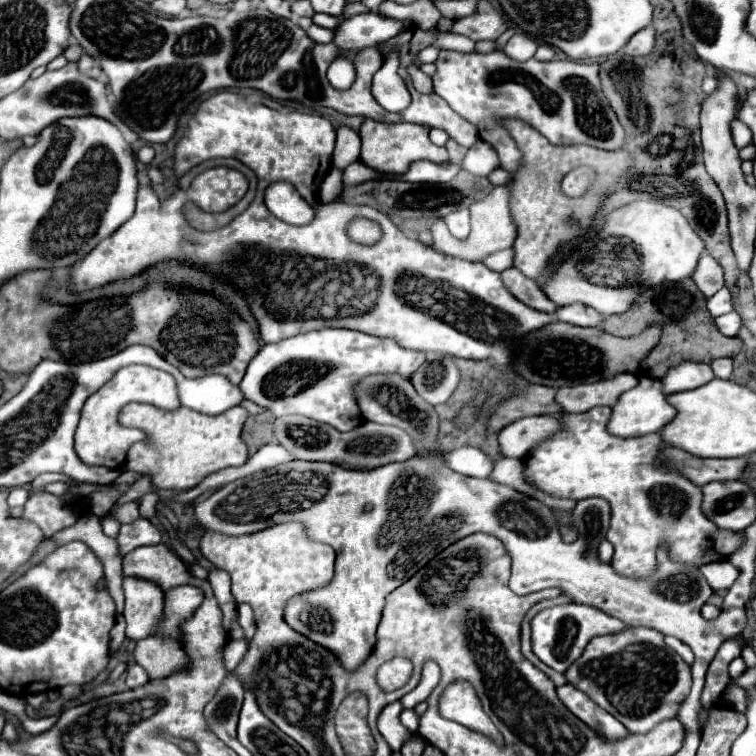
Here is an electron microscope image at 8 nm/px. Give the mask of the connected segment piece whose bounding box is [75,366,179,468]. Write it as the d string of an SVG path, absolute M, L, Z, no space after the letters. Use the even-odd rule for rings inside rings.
M125 366L117 370L117 374L101 386L83 406L81 410L81 420L75 432L75 452L83 460L83 464L89 466L107 466L107 468L117 468L117 462L127 460L127 450L136 441L147 439L147 435L135 428L123 428L117 422L117 414L121 406L129 402L149 402L161 410L175 410L179 408L179 398L177 398L177 388L173 384L173 378L149 378L149 374L143 374L143 366Z

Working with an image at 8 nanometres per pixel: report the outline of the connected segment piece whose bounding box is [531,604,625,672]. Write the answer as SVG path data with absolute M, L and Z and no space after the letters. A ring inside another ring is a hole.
M565 604L565 606L553 606L543 612L539 612L531 622L531 638L533 638L533 652L539 656L541 662L551 666L557 672L565 672L585 650L589 644L589 638L603 636L603 634L615 634L621 632L625 624L593 606L587 604Z

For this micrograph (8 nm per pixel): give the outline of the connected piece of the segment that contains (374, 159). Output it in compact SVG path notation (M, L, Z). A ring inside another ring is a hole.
M367 120L367 122L363 122L359 136L361 136L361 160L383 174L401 174L407 170L407 166L413 160L421 160L421 158L429 158L431 162L449 160L447 150L435 146L429 140L429 128L421 126L421 124L409 124L409 122L385 124L385 122L377 122L377 120Z

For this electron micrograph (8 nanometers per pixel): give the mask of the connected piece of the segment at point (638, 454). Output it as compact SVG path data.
M593 408L583 414L561 414L559 424L561 428L543 440L537 448L533 448L525 458L523 476L527 484L543 490L553 498L569 498L569 500L583 500L589 496L601 496L611 504L611 526L607 532L607 540L613 544L615 554L611 566L629 578L649 578L653 570L657 570L657 546L661 542L669 544L669 552L675 560L691 562L691 564L709 564L715 560L725 560L731 552L737 550L741 544L741 532L733 534L727 530L719 530L713 522L705 518L701 512L701 488L689 482L687 478L679 476L675 470L669 472L663 466L657 466L657 450L661 450L663 440L659 434L647 434L641 438L619 438L607 432L611 408Z

